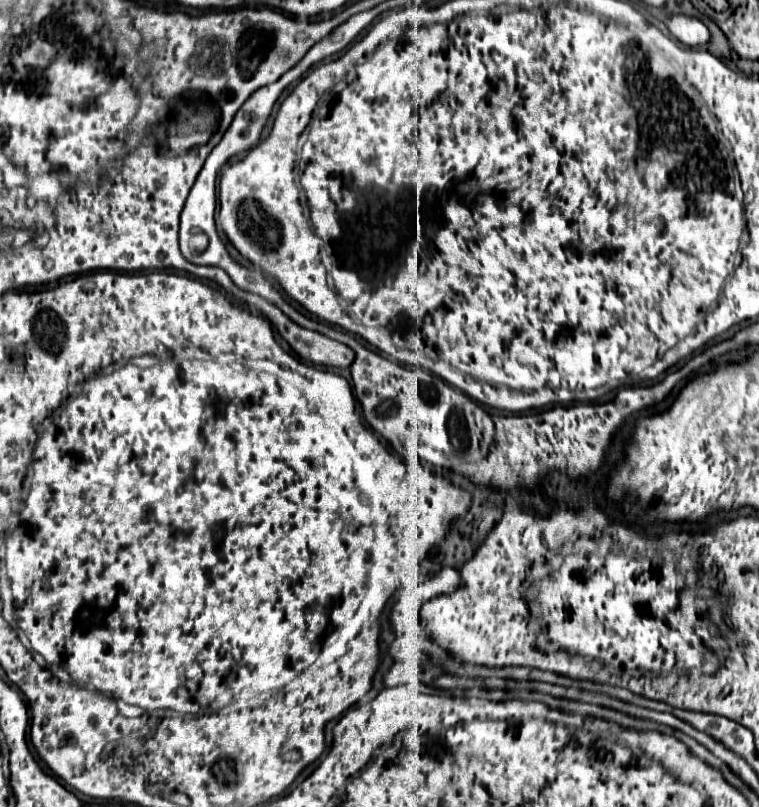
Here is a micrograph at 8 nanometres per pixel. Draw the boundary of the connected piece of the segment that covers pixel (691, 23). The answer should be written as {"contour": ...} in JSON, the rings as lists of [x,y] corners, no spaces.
{"contour":[[[669,16],[667,18],[667,28],[669,32],[685,46],[697,48],[697,46],[705,46],[711,40],[711,34],[707,30],[707,26],[691,16]]]}

